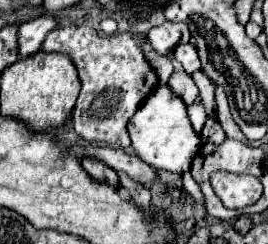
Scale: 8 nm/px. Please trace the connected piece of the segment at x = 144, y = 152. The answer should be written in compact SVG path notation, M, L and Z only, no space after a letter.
M160 83L156 87L154 95L150 95L150 99L146 99L144 105L134 113L134 117L128 123L128 133L130 133L136 155L144 163L148 163L156 169L172 171L172 173L188 171L192 159L196 157L196 153L202 145L200 137L196 135L196 131L192 129L192 123L188 119L186 103L182 103L182 99L176 97L172 93L172 89L164 83Z

